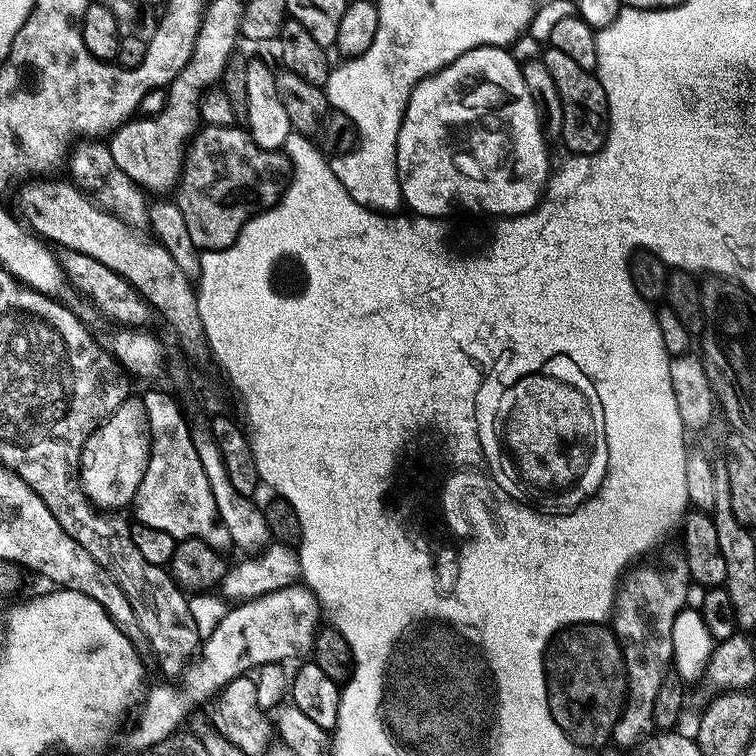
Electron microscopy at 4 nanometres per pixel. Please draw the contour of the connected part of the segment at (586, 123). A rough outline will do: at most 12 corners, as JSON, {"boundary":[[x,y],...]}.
{"boundary":[[562,50],[542,59],[562,98],[562,141],[591,156],[608,136],[606,90]]}

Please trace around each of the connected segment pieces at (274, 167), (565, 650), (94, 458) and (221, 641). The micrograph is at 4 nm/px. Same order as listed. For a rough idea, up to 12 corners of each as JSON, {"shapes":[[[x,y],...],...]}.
{"shapes":[[[207,125],[174,192],[194,246],[230,247],[280,202],[283,151]],[[601,622],[560,629],[544,674],[554,722],[608,744],[628,693]],[[143,399],[86,438],[80,486],[100,510],[133,503],[152,453]],[[307,586],[229,607],[187,671],[185,702],[311,649]]]}

